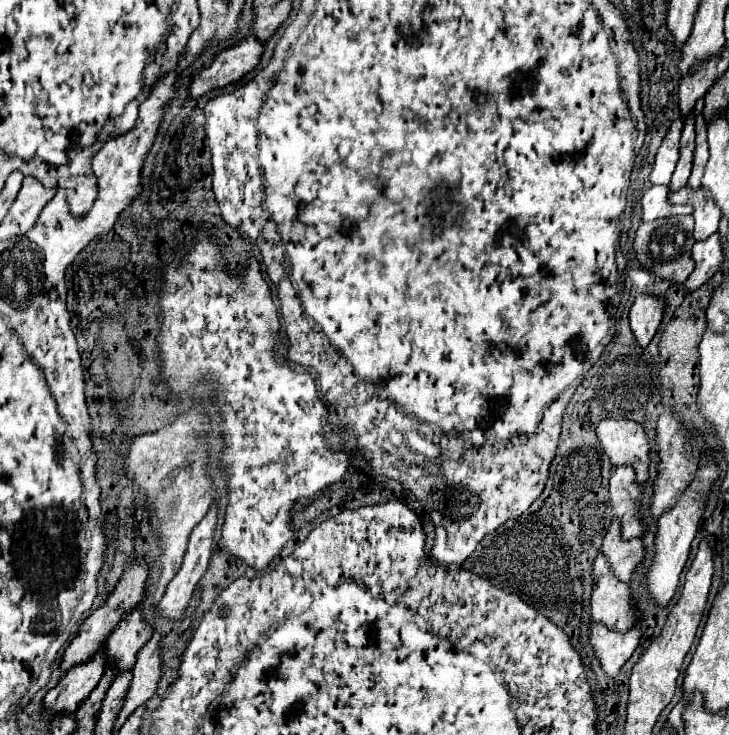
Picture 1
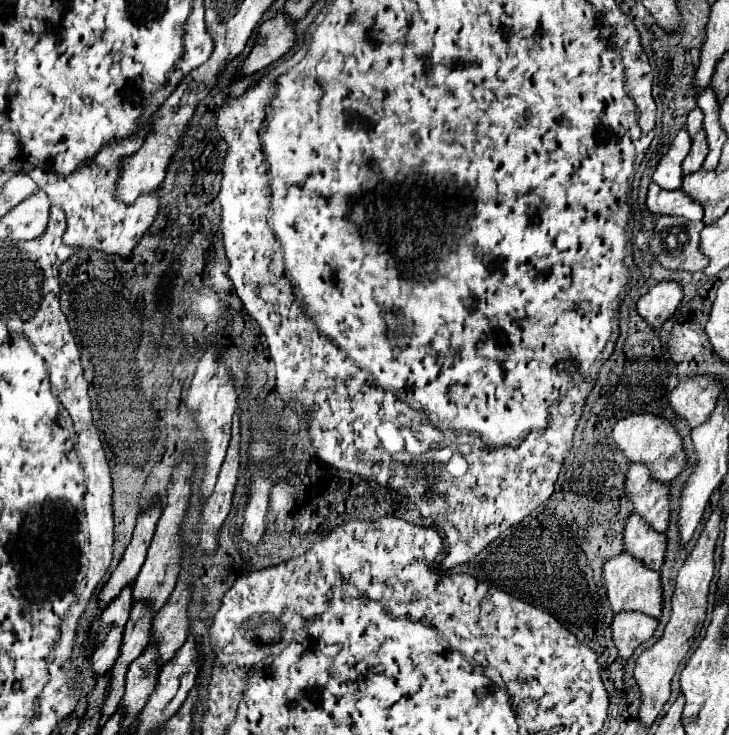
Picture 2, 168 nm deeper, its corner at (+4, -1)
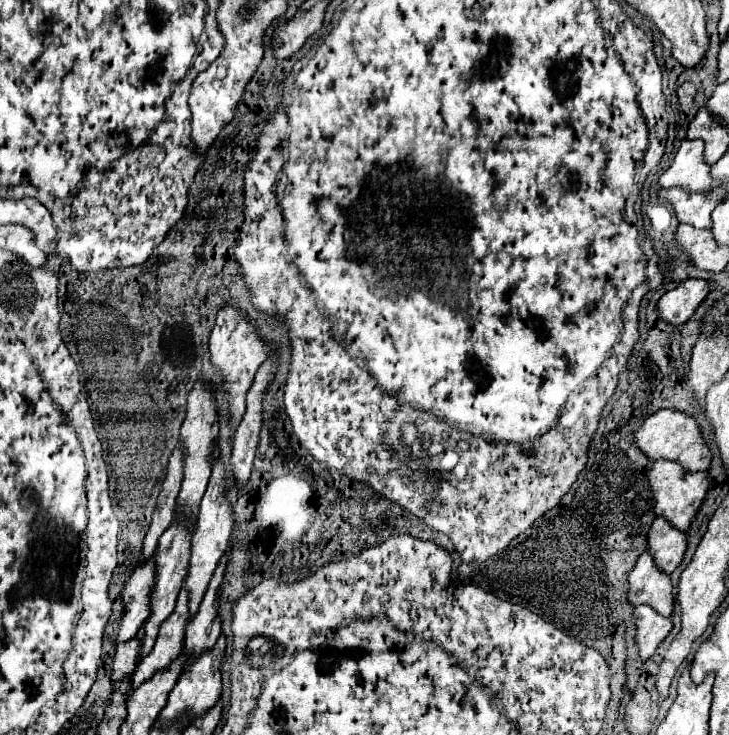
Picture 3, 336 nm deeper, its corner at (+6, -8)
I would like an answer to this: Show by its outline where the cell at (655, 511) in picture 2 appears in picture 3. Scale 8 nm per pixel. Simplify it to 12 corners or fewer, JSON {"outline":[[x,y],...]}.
{"outline":[[677,462],[647,468],[651,506],[687,530],[709,488],[707,472]]}

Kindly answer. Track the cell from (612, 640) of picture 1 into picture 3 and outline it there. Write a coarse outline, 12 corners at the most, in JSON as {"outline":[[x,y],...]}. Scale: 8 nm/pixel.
{"outline":[[637,606],[637,628],[639,656],[651,658],[655,648],[673,628],[649,606]]}

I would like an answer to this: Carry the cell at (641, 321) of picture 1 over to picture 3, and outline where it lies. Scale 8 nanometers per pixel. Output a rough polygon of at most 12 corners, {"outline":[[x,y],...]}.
{"outline":[[683,280],[657,300],[671,326],[689,320],[707,298],[705,280]]}

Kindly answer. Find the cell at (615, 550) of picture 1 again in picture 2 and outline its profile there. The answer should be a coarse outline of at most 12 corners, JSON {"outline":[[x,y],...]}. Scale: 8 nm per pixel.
{"outline":[[631,515],[623,529],[625,553],[659,571],[667,535]]}

